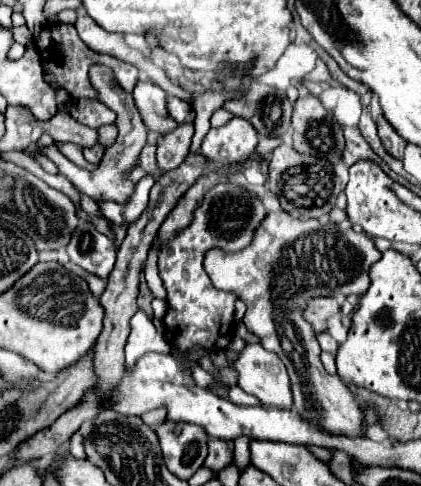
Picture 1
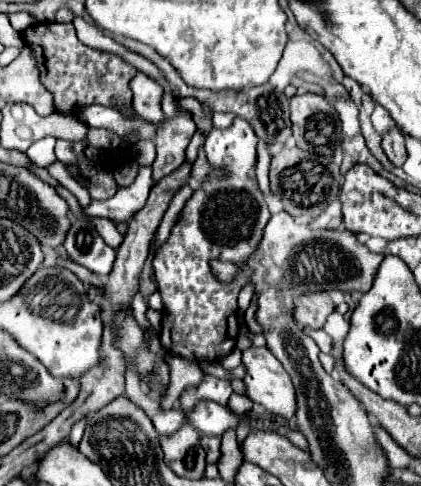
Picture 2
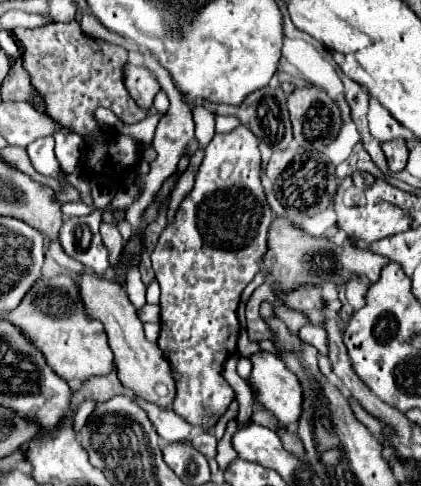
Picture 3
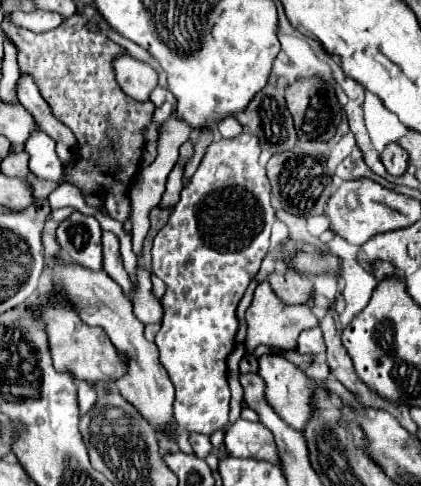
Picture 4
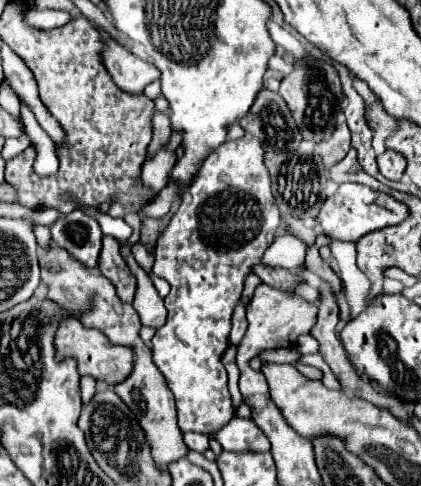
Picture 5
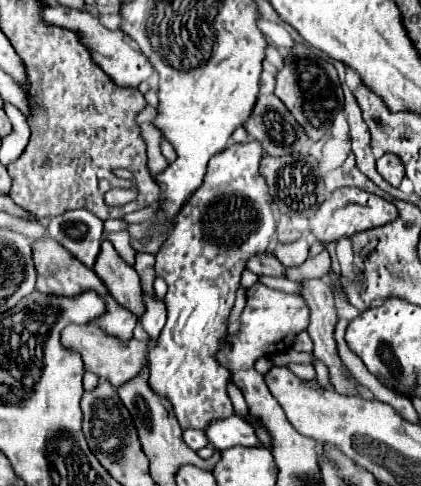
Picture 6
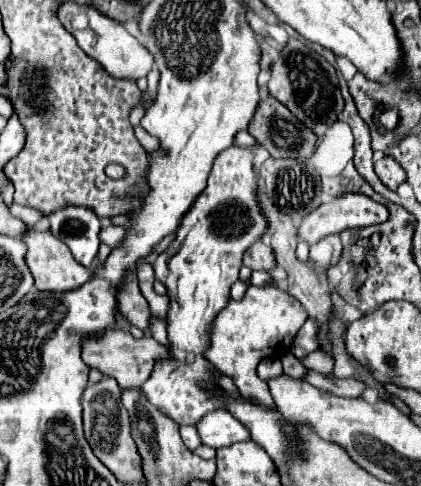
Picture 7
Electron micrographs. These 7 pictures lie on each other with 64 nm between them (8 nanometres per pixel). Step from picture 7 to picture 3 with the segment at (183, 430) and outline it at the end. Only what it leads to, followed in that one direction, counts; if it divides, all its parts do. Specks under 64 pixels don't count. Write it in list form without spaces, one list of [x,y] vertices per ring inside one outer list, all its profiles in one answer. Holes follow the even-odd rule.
[[[208,432],[198,434],[198,436],[192,438],[192,444],[194,444],[208,460],[216,456],[216,444],[218,444],[218,440],[214,438],[214,434],[208,434]]]

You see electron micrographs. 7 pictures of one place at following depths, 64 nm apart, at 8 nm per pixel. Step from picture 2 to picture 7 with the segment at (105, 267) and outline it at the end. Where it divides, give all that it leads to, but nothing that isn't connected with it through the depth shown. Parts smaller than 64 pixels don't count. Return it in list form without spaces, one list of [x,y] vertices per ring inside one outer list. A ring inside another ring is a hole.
[[[68,206],[50,216],[50,232],[58,236],[86,268],[92,268],[98,254],[100,228],[102,224],[90,208]]]

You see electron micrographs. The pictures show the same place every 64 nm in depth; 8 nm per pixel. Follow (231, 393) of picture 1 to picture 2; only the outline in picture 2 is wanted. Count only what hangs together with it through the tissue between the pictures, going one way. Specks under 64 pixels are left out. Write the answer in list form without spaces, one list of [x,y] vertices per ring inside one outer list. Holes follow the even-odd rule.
[[[234,392],[234,394],[230,396],[230,400],[228,400],[228,406],[230,406],[234,412],[240,412],[240,410],[252,410],[254,402],[252,402],[246,394]]]

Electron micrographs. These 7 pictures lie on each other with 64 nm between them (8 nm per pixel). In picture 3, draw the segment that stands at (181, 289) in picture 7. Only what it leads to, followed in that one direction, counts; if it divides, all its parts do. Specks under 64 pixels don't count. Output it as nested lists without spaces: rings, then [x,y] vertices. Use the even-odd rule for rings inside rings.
[[[240,124],[238,128],[234,128],[232,132],[228,134],[220,134],[216,132],[214,138],[210,140],[210,144],[204,148],[204,160],[200,164],[200,170],[196,174],[196,184],[194,184],[194,190],[184,198],[184,202],[180,204],[178,212],[176,212],[176,218],[174,222],[162,232],[162,236],[158,238],[158,244],[156,244],[156,250],[152,252],[152,268],[156,272],[156,280],[160,284],[160,290],[162,290],[162,298],[160,298],[160,308],[162,308],[162,330],[160,330],[160,338],[158,338],[158,346],[160,350],[164,352],[166,360],[172,364],[174,372],[176,372],[176,398],[174,398],[174,412],[178,412],[182,418],[186,418],[190,424],[196,424],[204,430],[212,428],[216,424],[216,420],[226,412],[228,404],[234,400],[234,390],[230,388],[230,384],[222,378],[222,364],[226,362],[228,356],[232,356],[236,352],[236,340],[238,340],[238,332],[240,332],[240,324],[238,324],[238,318],[236,318],[236,308],[240,304],[240,294],[242,290],[246,288],[246,284],[260,272],[260,256],[264,256],[266,252],[266,236],[268,236],[268,226],[270,222],[274,220],[272,212],[270,212],[270,206],[266,202],[266,196],[264,196],[264,188],[262,188],[262,160],[260,160],[260,150],[258,150],[258,140],[256,136],[250,132],[248,126]]]

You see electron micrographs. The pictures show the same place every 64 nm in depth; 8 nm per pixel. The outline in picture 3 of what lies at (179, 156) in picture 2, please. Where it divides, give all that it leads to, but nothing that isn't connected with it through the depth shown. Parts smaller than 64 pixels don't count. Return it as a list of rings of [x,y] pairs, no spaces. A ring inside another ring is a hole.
[[[148,58],[148,68],[150,68],[150,72],[154,74],[154,78],[160,82],[162,90],[168,94],[168,98],[170,98],[170,110],[168,110],[168,114],[162,116],[160,122],[158,122],[156,136],[154,136],[154,140],[152,140],[152,146],[154,146],[154,150],[156,150],[158,156],[156,156],[156,160],[152,160],[152,164],[150,164],[150,174],[144,178],[142,194],[140,194],[138,200],[126,210],[126,220],[136,228],[136,232],[138,232],[140,226],[142,226],[142,222],[140,222],[142,212],[146,210],[148,204],[152,204],[156,192],[160,190],[160,184],[162,184],[168,176],[172,176],[172,174],[176,172],[178,162],[180,162],[180,158],[184,156],[184,150],[186,150],[188,142],[194,138],[194,120],[192,120],[192,112],[188,110],[188,104],[184,104],[184,98],[182,98],[180,90],[176,88],[172,76],[170,76],[168,70],[164,70],[156,60],[150,60],[150,58]]]

